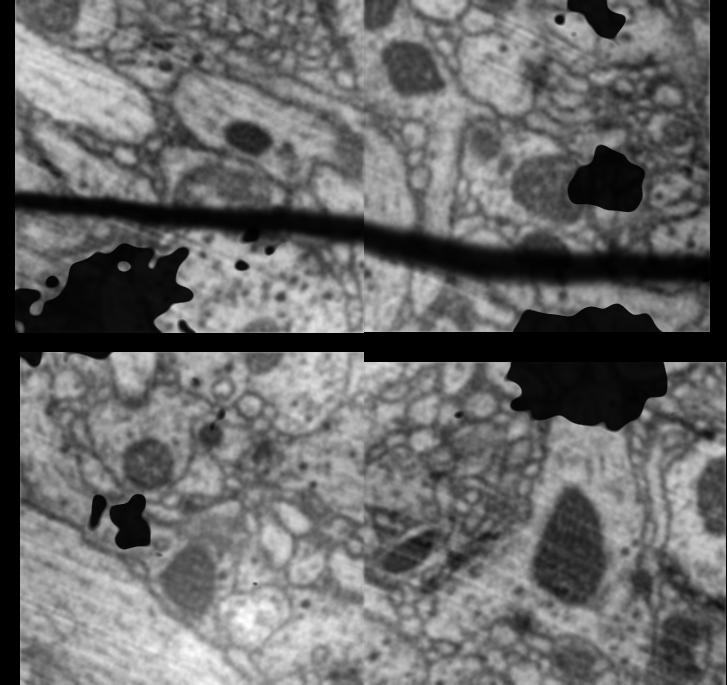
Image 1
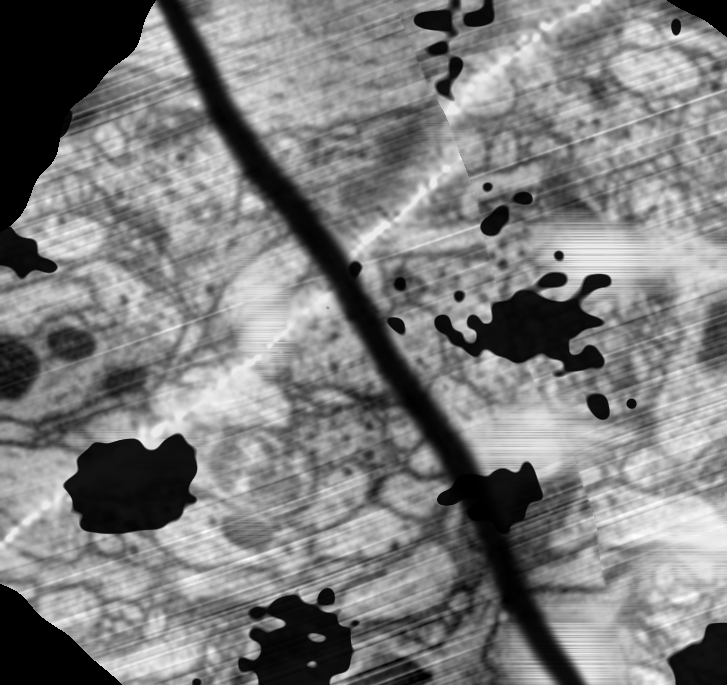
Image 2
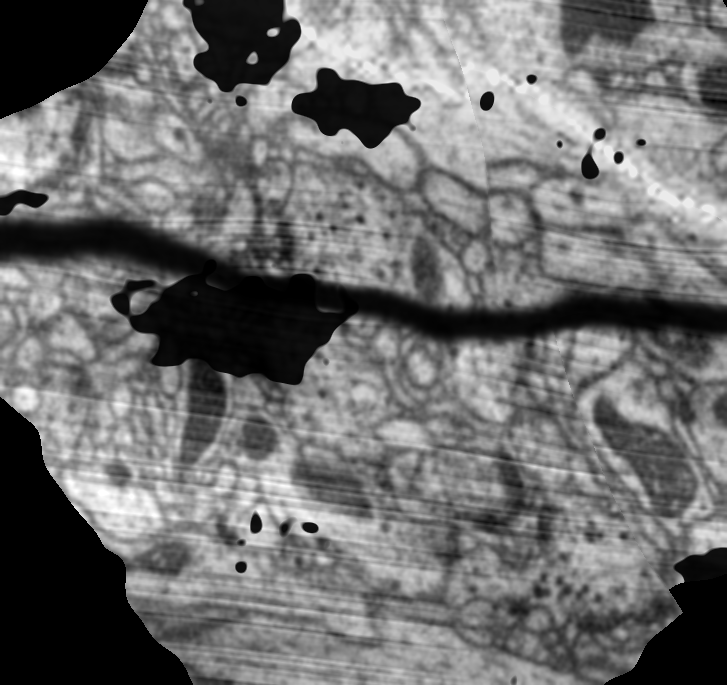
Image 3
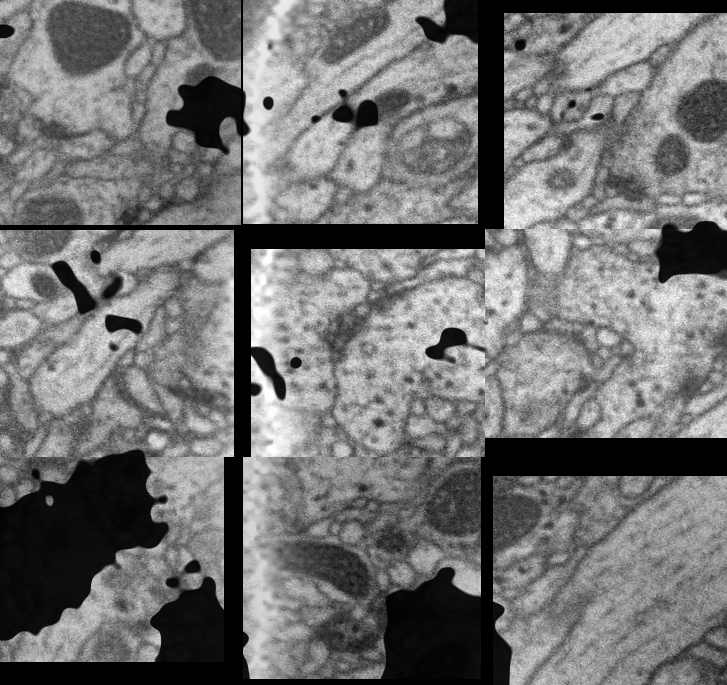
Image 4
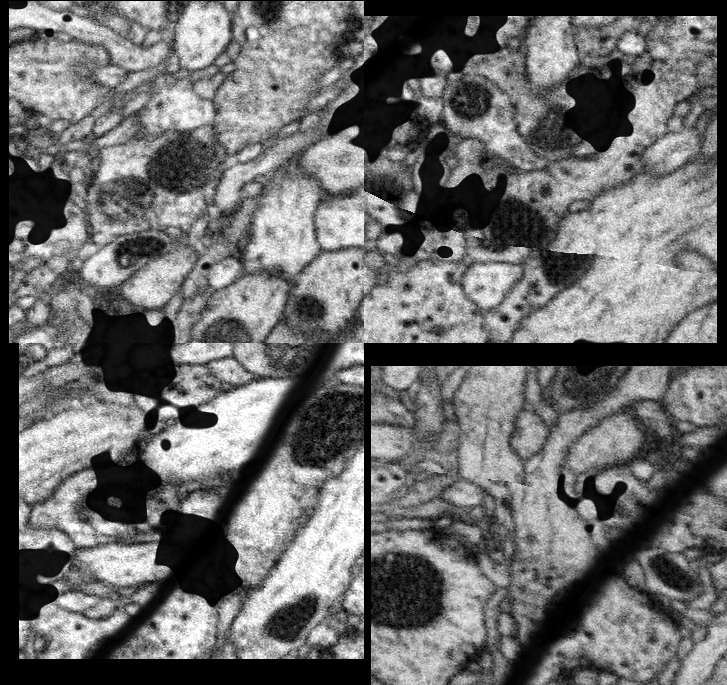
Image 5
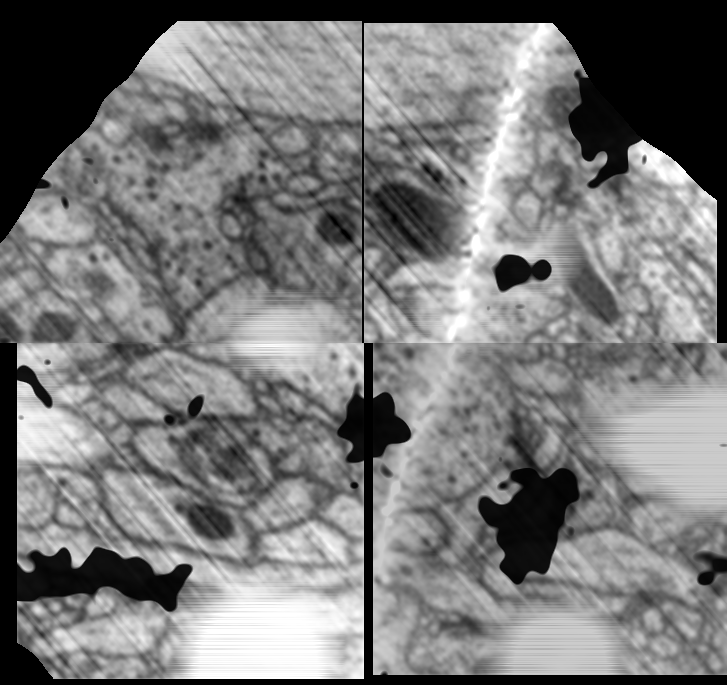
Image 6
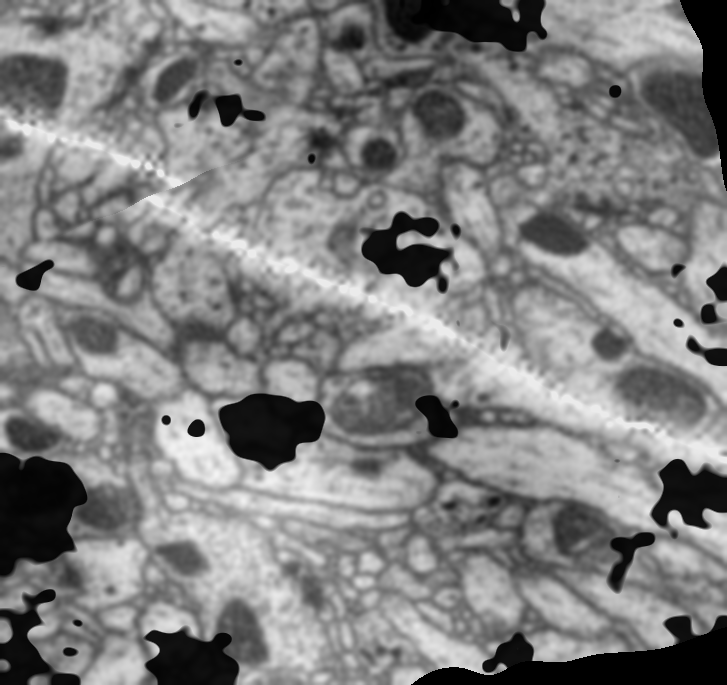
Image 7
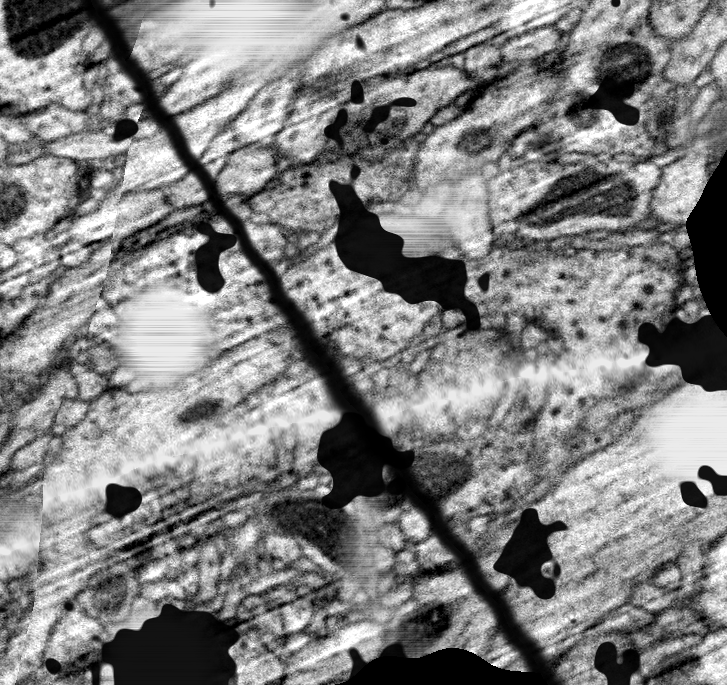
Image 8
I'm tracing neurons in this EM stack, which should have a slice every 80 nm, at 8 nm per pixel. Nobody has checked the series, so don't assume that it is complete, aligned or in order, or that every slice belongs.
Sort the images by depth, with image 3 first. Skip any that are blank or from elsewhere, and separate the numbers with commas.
3, 8, 4, 6, 2, 1, 7, 5

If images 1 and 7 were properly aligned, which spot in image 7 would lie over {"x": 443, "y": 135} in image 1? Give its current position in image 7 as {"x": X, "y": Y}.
{"x": 145, "y": 506}

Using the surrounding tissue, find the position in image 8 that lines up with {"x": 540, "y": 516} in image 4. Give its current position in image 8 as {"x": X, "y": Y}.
{"x": 476, "y": 474}

